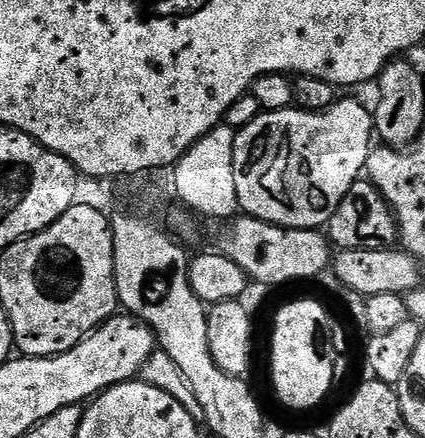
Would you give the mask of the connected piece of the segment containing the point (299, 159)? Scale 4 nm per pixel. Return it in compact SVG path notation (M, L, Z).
M337 99L334 106L328 108L327 112L310 112L299 106L289 106L277 112L261 111L254 122L250 122L246 127L239 129L234 142L234 186L238 190L238 202L241 209L247 215L264 220L267 224L277 224L280 228L314 228L323 229L328 223L328 219L338 210L342 198L346 198L357 180L361 179L362 173L368 167L368 155L374 147L374 116L364 104L359 104L356 100Z

